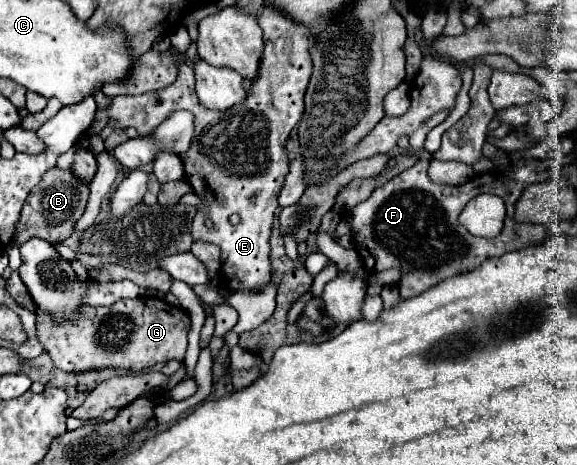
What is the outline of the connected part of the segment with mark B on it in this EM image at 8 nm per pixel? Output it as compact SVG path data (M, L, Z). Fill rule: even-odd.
M53 167L43 175L43 181L39 181L35 189L31 189L23 205L19 225L51 225L51 241L63 241L71 235L73 223L83 215L87 197L89 197L89 185L79 185L79 181L71 177L69 169L63 171Z

